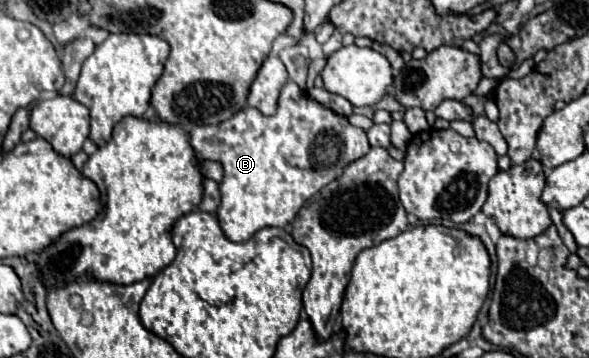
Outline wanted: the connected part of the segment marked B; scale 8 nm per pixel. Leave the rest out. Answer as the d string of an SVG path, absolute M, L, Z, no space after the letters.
M291 80L281 88L273 116L245 106L221 124L195 126L189 136L197 158L223 166L221 204L215 214L223 234L233 242L245 242L265 226L289 228L299 208L313 194L339 178L345 164L371 148L365 130L351 126L347 118L311 100Z

